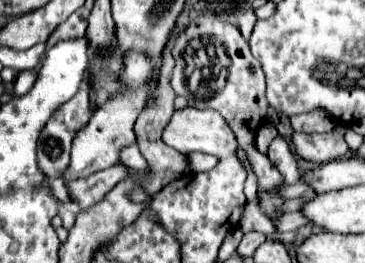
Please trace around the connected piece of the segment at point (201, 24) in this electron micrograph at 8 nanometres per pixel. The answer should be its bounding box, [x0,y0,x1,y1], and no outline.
[172,17,282,191]

